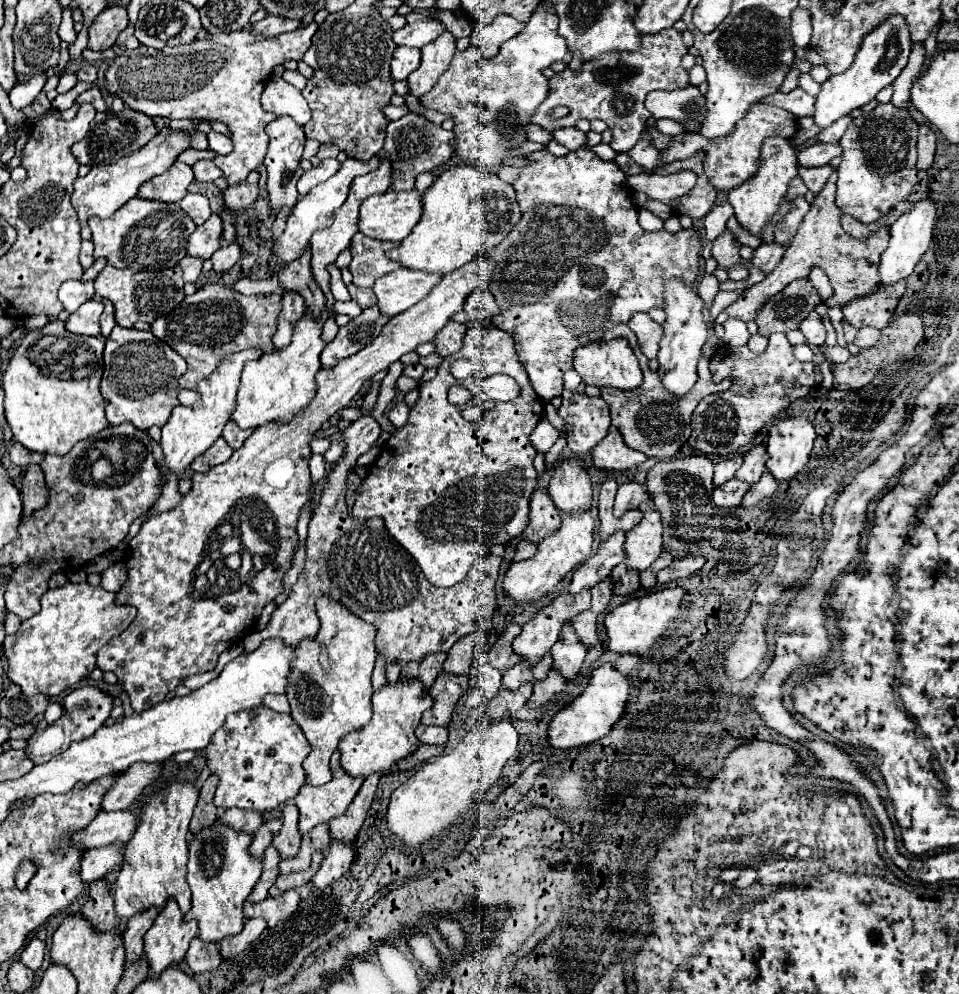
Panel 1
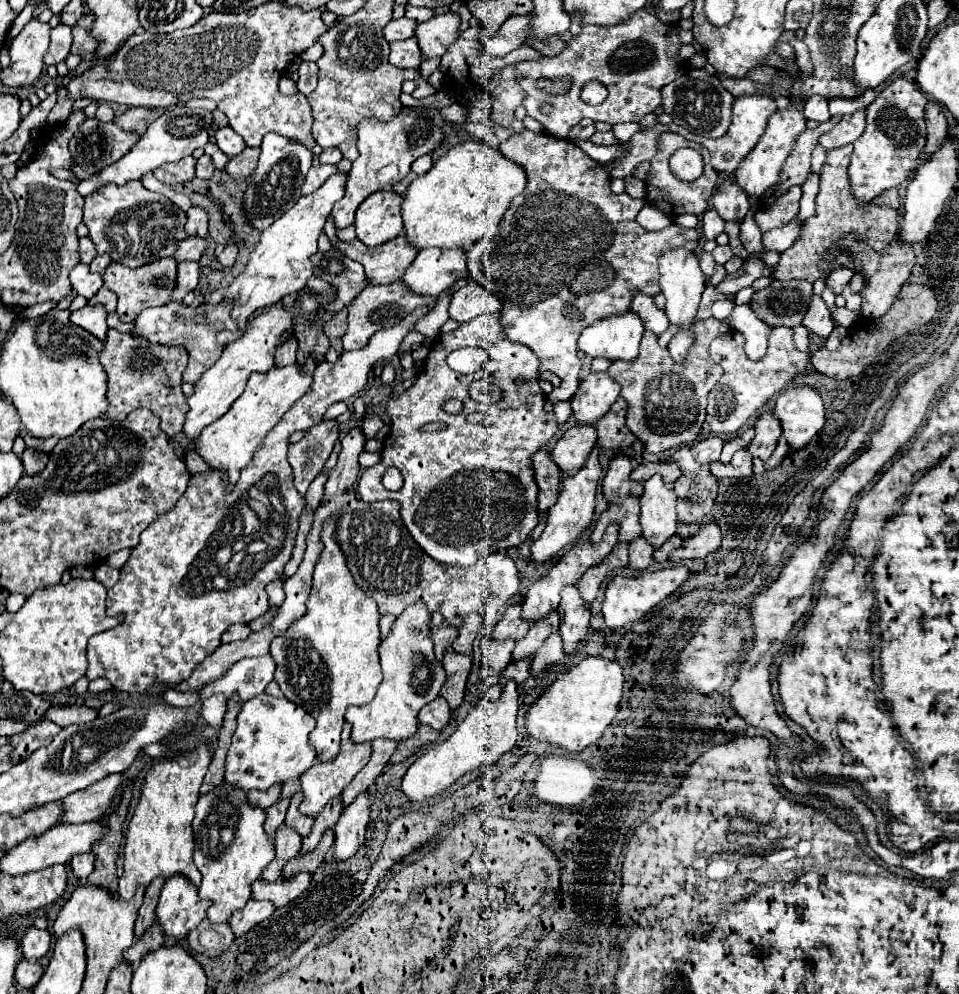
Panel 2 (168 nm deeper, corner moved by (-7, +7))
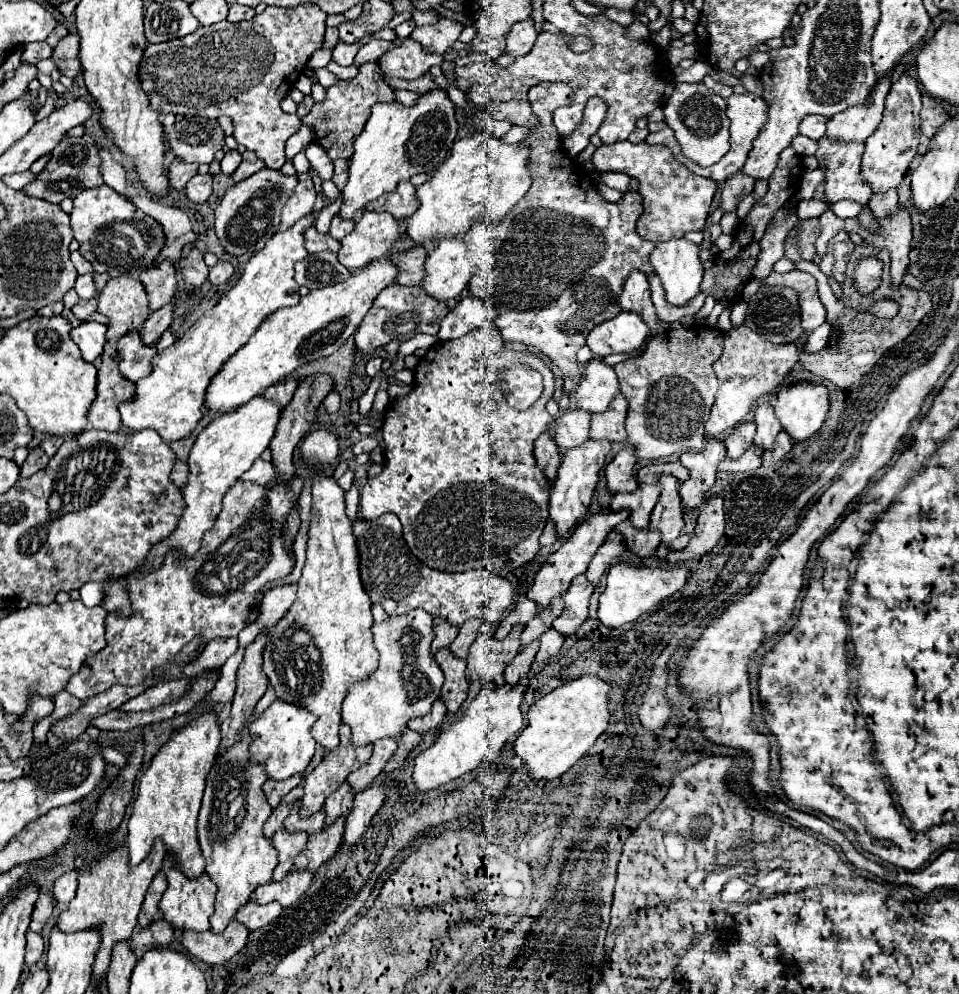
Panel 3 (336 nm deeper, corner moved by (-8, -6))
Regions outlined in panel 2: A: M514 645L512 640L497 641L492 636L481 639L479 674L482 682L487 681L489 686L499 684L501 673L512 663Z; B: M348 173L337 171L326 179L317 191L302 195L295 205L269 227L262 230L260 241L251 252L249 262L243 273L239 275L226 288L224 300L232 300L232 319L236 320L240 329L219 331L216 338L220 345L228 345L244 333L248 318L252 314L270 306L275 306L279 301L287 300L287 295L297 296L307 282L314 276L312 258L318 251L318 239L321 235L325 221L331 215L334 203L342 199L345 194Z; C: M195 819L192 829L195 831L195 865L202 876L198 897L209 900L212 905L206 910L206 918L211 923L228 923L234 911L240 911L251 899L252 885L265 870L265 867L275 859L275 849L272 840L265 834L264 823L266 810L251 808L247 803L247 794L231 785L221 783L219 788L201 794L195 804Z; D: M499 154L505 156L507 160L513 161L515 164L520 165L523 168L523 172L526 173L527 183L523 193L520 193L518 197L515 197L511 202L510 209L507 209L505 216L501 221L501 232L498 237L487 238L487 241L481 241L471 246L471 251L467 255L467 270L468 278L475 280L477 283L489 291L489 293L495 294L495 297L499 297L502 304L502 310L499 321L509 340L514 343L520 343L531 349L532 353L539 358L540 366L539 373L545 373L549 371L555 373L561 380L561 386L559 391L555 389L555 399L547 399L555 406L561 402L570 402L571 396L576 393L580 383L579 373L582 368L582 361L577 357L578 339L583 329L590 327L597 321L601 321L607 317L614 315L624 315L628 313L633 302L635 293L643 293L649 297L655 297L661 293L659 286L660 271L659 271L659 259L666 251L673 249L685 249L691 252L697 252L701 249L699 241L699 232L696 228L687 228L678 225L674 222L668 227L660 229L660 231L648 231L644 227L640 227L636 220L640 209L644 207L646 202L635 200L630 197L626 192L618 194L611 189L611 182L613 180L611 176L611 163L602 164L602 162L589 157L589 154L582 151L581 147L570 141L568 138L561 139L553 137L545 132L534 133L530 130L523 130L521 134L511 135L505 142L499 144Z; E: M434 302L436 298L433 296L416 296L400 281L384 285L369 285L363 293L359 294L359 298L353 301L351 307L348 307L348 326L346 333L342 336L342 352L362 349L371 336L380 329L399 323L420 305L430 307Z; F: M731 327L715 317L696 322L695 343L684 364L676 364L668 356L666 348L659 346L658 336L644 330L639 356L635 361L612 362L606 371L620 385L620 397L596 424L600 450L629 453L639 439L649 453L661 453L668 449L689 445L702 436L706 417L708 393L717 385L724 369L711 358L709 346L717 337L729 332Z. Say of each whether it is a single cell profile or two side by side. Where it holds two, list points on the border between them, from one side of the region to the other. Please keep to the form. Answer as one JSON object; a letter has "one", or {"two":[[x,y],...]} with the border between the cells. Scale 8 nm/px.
{"A":"one","B":"one","C":"one","D":"one","E":"one","F":{"two":[[620,395],[627,405],[625,425],[637,438]]}}

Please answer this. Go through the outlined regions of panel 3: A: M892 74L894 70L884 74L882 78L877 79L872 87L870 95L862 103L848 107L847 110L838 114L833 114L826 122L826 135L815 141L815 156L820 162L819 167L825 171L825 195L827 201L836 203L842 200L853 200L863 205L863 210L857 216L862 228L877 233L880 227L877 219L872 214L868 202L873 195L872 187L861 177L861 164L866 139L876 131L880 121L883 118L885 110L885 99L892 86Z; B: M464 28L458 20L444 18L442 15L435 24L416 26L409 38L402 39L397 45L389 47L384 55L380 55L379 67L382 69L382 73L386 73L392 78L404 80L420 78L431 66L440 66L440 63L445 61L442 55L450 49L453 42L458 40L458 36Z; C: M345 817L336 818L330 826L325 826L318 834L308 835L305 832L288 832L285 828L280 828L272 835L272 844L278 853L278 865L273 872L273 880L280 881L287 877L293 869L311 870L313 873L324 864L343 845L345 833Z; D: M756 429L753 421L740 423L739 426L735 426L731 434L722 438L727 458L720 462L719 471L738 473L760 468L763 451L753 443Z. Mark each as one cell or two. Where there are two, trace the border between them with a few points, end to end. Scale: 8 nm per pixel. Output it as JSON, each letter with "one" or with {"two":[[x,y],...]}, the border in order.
{"A":{"two":[[826,135],[833,139],[843,141],[855,140],[864,143]]},"B":{"two":[[409,37],[417,41],[425,51],[441,55]]},"C":{"two":[[309,835],[304,847],[293,860],[293,868]]},"D":{"two":[[753,443],[736,458],[727,457]]}}

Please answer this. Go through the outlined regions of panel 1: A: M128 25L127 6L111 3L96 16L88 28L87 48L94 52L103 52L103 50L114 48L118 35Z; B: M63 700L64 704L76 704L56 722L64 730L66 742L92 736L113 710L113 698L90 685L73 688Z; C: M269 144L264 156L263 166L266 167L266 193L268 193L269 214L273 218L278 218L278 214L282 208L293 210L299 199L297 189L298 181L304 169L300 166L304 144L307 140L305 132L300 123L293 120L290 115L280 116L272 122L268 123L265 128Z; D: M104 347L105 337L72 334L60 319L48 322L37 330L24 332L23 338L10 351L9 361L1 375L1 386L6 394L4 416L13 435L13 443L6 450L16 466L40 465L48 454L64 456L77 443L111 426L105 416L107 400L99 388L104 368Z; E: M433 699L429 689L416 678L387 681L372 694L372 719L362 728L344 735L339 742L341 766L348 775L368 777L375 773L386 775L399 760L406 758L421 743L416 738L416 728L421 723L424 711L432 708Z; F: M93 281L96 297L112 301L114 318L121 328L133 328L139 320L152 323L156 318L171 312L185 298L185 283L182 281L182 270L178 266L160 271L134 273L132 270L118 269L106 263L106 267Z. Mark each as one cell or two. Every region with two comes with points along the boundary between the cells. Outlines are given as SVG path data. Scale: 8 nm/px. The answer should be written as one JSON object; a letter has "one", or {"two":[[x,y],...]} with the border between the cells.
{"A":"one","B":"one","C":"one","D":{"two":[[13,441],[18,441],[29,449],[41,452],[44,455]]},"E":"one","F":"one"}

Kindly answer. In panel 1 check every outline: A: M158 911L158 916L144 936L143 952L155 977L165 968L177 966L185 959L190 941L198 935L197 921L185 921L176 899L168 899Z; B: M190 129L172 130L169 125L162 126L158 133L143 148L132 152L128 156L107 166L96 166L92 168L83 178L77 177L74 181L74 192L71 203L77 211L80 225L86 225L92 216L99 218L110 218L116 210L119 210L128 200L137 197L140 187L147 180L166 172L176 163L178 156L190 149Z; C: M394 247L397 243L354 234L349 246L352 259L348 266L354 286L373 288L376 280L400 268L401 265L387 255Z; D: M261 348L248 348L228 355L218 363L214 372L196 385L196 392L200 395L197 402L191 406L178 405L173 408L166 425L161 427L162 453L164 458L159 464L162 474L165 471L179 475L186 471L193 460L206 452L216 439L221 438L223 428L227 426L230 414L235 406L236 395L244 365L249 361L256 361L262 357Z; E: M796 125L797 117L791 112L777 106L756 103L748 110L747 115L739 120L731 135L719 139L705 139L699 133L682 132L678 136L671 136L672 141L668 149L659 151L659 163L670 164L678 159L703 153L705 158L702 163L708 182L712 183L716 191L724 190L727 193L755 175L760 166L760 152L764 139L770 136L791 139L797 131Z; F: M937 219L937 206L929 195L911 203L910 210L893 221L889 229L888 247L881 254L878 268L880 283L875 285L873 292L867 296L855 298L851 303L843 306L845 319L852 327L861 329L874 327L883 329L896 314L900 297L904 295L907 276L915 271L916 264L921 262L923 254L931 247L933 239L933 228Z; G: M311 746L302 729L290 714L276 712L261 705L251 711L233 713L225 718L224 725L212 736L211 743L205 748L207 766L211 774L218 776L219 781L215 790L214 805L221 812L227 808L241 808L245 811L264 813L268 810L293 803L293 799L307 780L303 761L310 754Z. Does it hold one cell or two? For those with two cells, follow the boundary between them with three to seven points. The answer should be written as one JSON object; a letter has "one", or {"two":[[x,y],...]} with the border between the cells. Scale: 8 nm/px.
{"A":"one","B":"one","C":"one","D":"one","E":"one","F":{"two":[[906,279],[903,278],[886,285],[880,283]]},"G":"one"}

